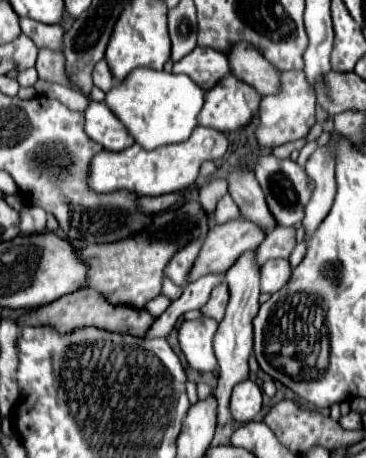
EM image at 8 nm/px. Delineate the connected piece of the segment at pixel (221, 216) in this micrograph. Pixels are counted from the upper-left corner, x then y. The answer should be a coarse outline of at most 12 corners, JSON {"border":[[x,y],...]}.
{"border":[[230,194],[216,206],[216,224],[236,218],[236,202]]}

